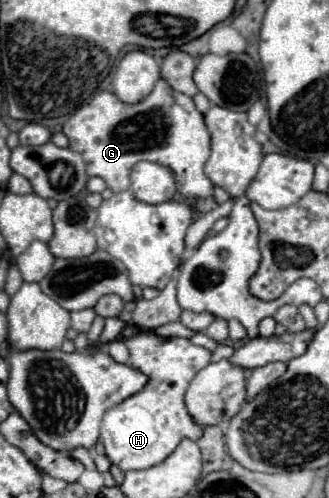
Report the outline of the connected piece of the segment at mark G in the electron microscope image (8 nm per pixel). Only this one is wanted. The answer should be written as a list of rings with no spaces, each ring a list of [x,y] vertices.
[[[117,62],[108,76],[103,80],[96,92],[89,98],[88,103],[82,104],[78,110],[68,118],[68,122],[64,124],[64,134],[70,140],[70,148],[74,152],[80,152],[84,162],[86,162],[86,172],[88,176],[98,176],[102,178],[108,188],[112,192],[122,192],[130,188],[130,170],[136,162],[140,160],[148,160],[148,162],[156,162],[164,168],[168,168],[178,184],[178,192],[186,198],[210,198],[214,194],[214,184],[210,182],[210,178],[204,174],[204,164],[210,156],[210,134],[208,128],[204,124],[204,116],[202,112],[198,112],[198,108],[194,106],[194,100],[186,94],[174,92],[170,88],[170,84],[166,80],[158,80],[152,94],[148,98],[144,98],[138,104],[124,104],[118,100],[118,96],[114,94],[114,72],[118,68]]]

